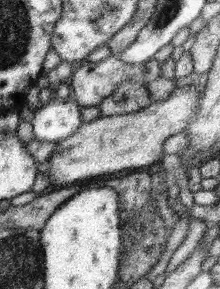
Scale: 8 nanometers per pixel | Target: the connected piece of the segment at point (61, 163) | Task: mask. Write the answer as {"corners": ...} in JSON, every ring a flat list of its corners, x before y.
{"corners":[[195,86,177,87,173,94,162,101,152,101,149,106,132,112,131,114,118,114,115,116,99,116,91,122,83,123,74,135,57,143,55,151,51,153,51,159,47,163,39,164,39,173,45,174,51,186,59,189,71,185,77,185,83,181,92,180,103,174,132,170,151,170,153,164,159,161,163,155,163,141,175,133,183,133,189,125,189,121,197,113,197,99,201,95]]}

